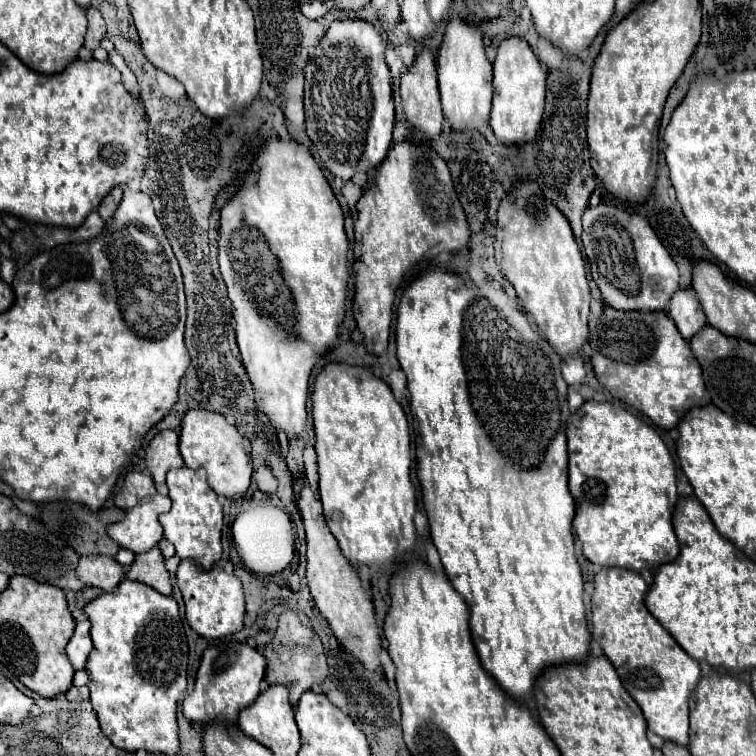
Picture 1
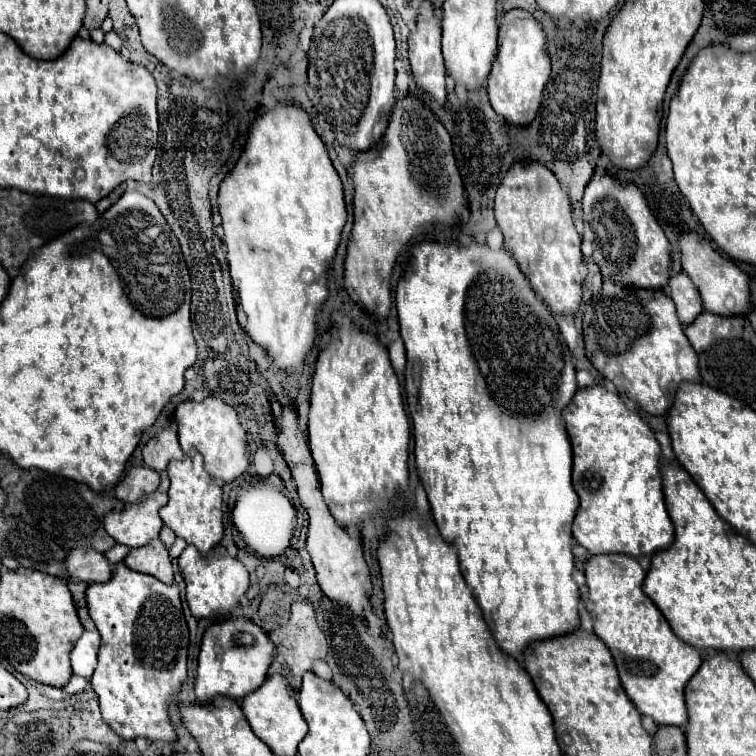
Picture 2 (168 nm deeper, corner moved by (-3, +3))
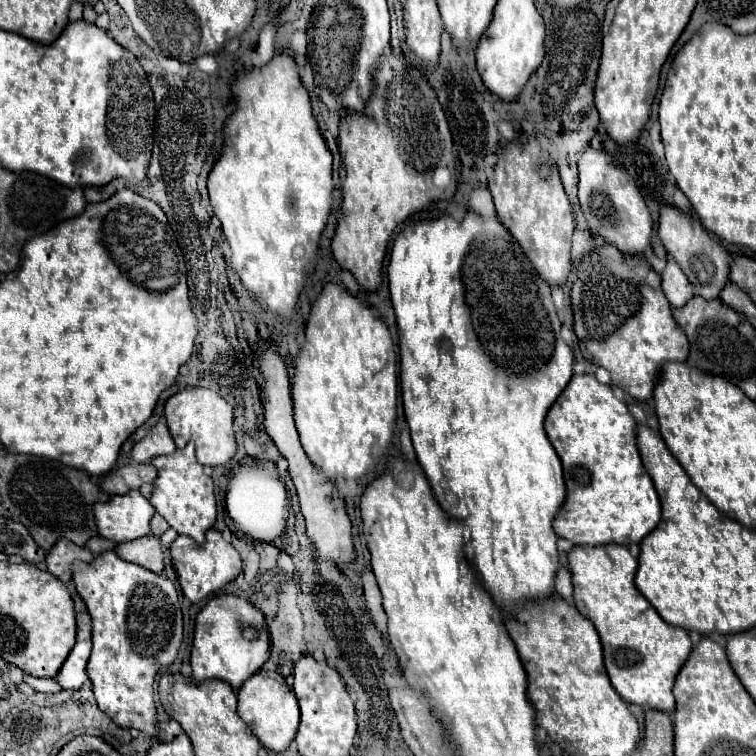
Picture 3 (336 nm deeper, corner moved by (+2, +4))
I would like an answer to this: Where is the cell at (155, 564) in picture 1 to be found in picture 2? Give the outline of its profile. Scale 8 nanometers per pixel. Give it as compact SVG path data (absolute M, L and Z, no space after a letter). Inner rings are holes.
M156 538L142 548L134 548L126 558L124 564L136 572L150 574L164 584L174 584L172 562L168 556L168 548Z

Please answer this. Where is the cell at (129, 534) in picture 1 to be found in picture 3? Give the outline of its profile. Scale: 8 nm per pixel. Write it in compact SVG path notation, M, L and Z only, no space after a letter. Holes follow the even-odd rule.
M133 489L125 495L111 497L107 503L95 503L93 513L101 537L113 543L125 543L151 531L149 521L155 509L149 499Z

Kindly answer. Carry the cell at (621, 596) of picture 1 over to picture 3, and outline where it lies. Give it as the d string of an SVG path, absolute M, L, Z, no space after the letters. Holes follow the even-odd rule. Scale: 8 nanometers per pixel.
M573 545L569 551L569 569L573 577L573 599L575 607L593 621L601 645L603 645L603 659L605 659L605 669L611 679L611 685L615 691L627 701L627 703L637 703L645 709L659 709L659 711L675 711L675 699L673 699L673 683L683 667L687 655L691 653L691 639L687 631L681 627L665 623L659 613L649 605L649 601L637 591L633 579L637 571L637 559L629 553L625 545Z

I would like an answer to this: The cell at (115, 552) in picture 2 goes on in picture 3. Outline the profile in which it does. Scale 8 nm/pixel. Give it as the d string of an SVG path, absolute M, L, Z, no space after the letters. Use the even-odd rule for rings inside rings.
M91 537L91 539L85 543L85 547L87 547L93 555L99 555L99 553L103 553L103 551L115 549L115 543L109 541L109 539L103 539L103 537Z

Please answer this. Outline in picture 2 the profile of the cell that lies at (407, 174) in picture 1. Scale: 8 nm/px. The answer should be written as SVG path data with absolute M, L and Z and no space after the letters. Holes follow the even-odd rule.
M408 94L408 98L402 98L402 100L396 100L396 106L394 106L394 112L390 116L390 124L386 128L386 134L382 138L382 142L378 142L374 148L366 150L366 152L360 152L356 154L356 162L352 164L354 168L354 228L352 228L352 236L350 236L350 242L348 242L348 254L346 254L346 262L344 262L344 282L346 282L346 290L350 294L350 298L356 302L356 304L362 304L364 310L372 316L376 316L378 320L384 320L388 314L390 314L390 308L392 308L392 294L390 294L390 276L392 276L392 268L398 260L398 254L402 252L402 246L406 246L412 238L424 234L424 230L432 224L446 224L446 226L452 226L458 216L462 214L464 210L464 196L462 196L462 180L460 180L460 174L458 174L458 168L456 168L456 160L454 160L454 154L452 154L452 142L450 142L450 136L446 132L446 128L436 120L436 116L432 114L430 108L424 106L424 102L412 94Z

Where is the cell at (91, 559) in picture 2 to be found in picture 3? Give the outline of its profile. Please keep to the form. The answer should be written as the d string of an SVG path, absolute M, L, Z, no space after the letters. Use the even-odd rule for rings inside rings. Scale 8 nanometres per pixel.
M57 541L57 545L53 545L53 549L45 555L45 565L47 565L49 573L53 573L63 583L67 583L67 581L71 581L69 567L75 559L89 563L93 559L93 553L89 553L87 547L73 545L71 541Z

